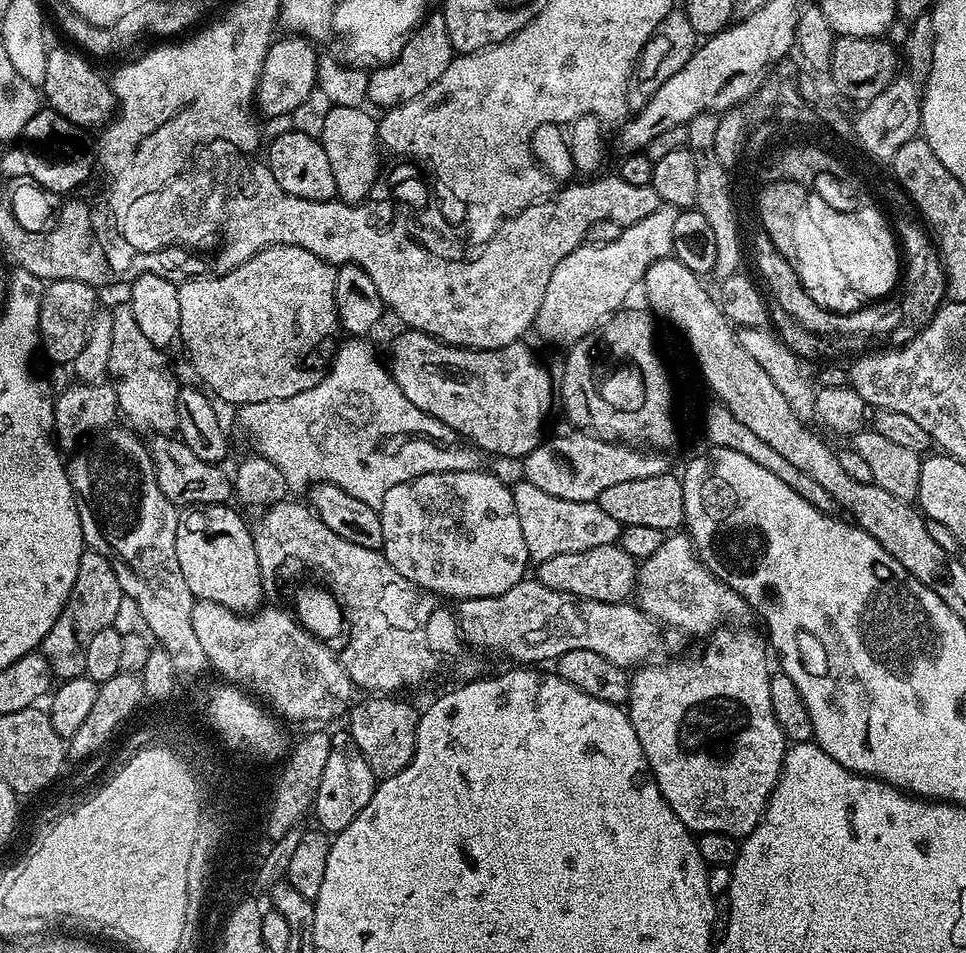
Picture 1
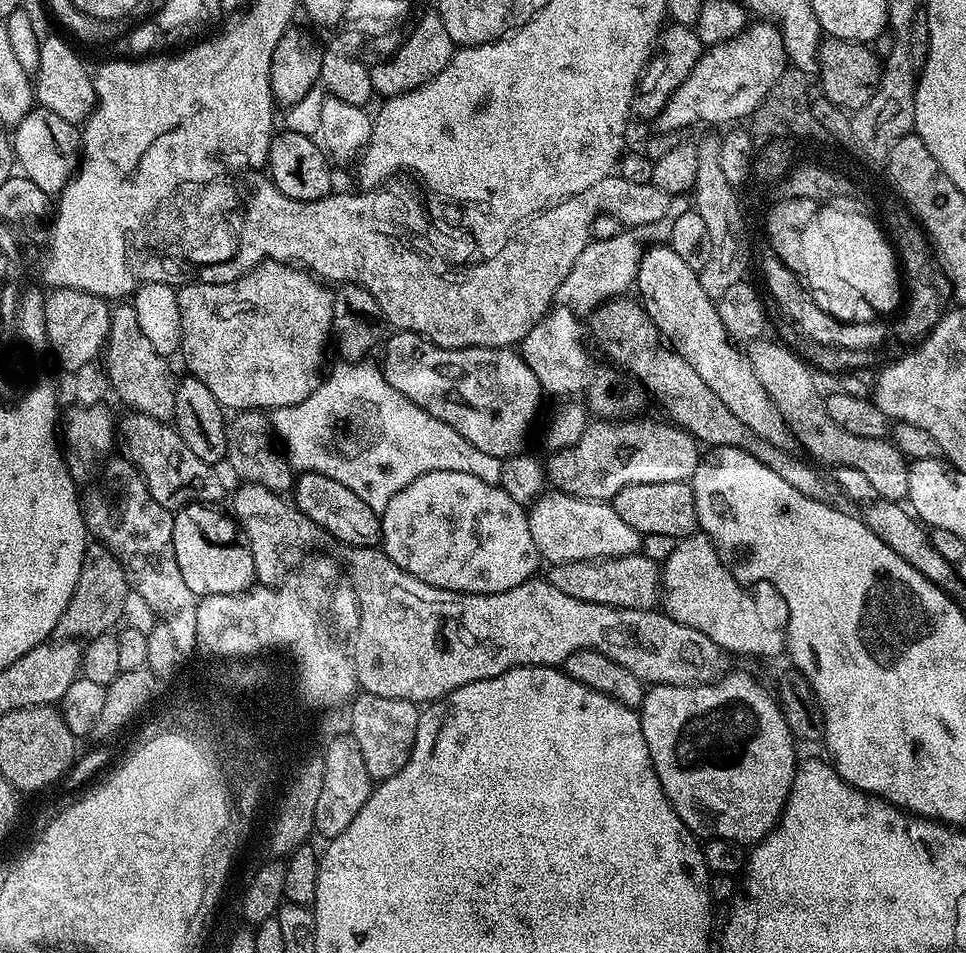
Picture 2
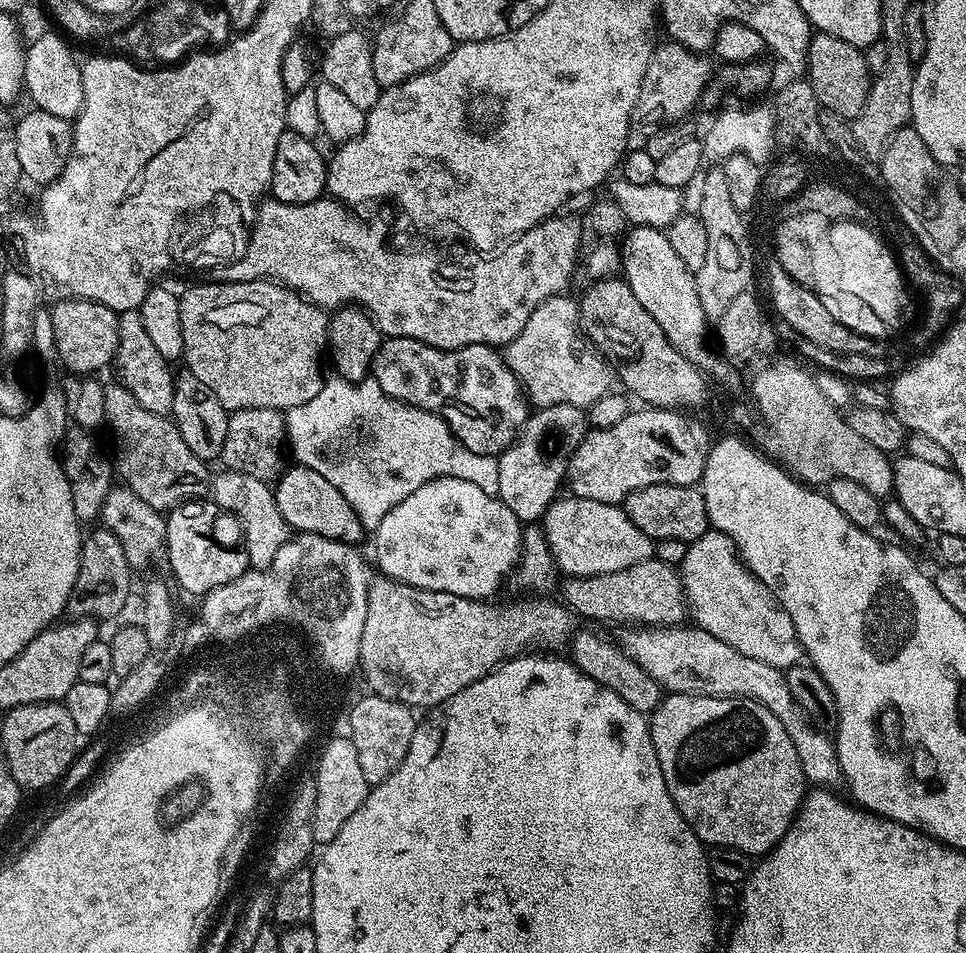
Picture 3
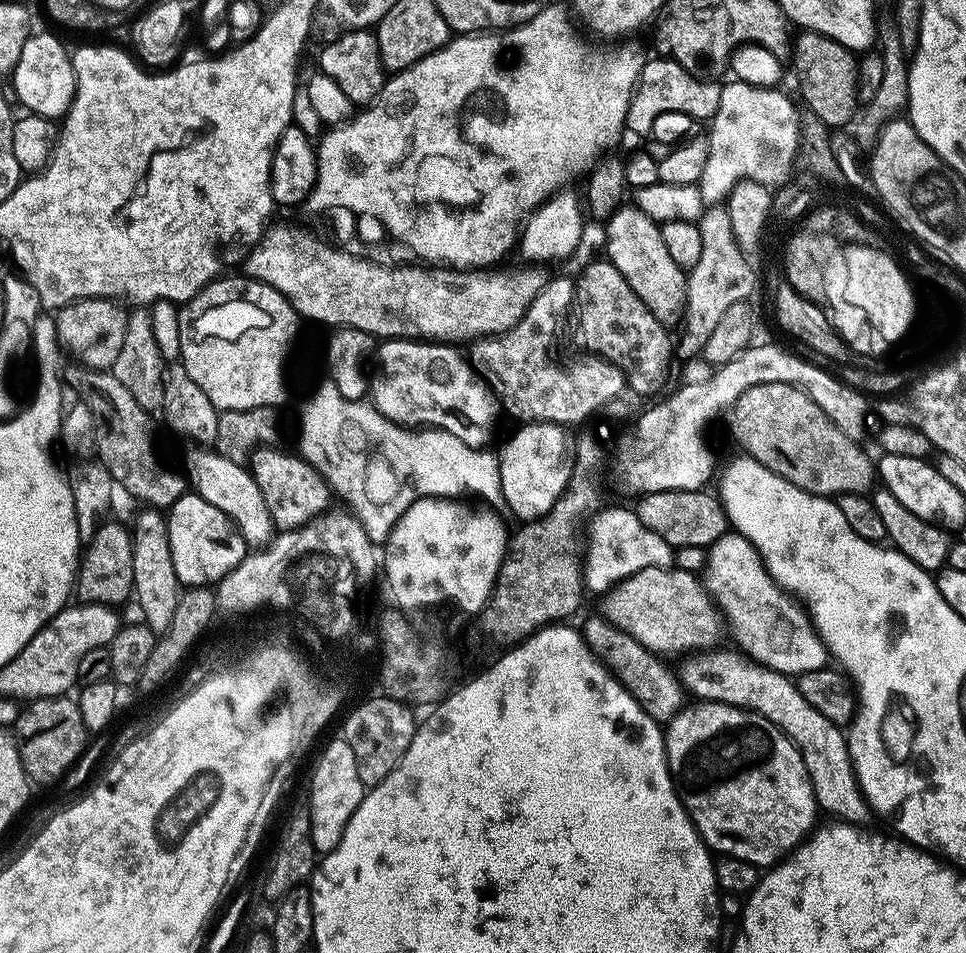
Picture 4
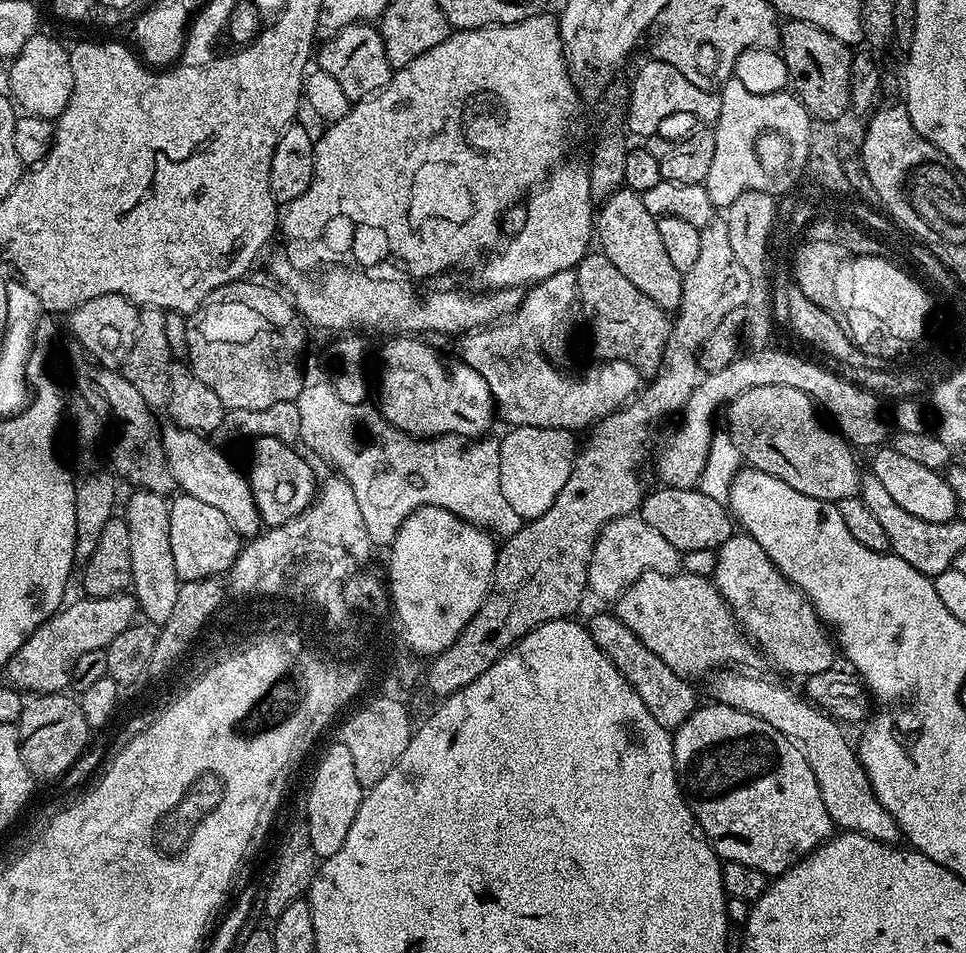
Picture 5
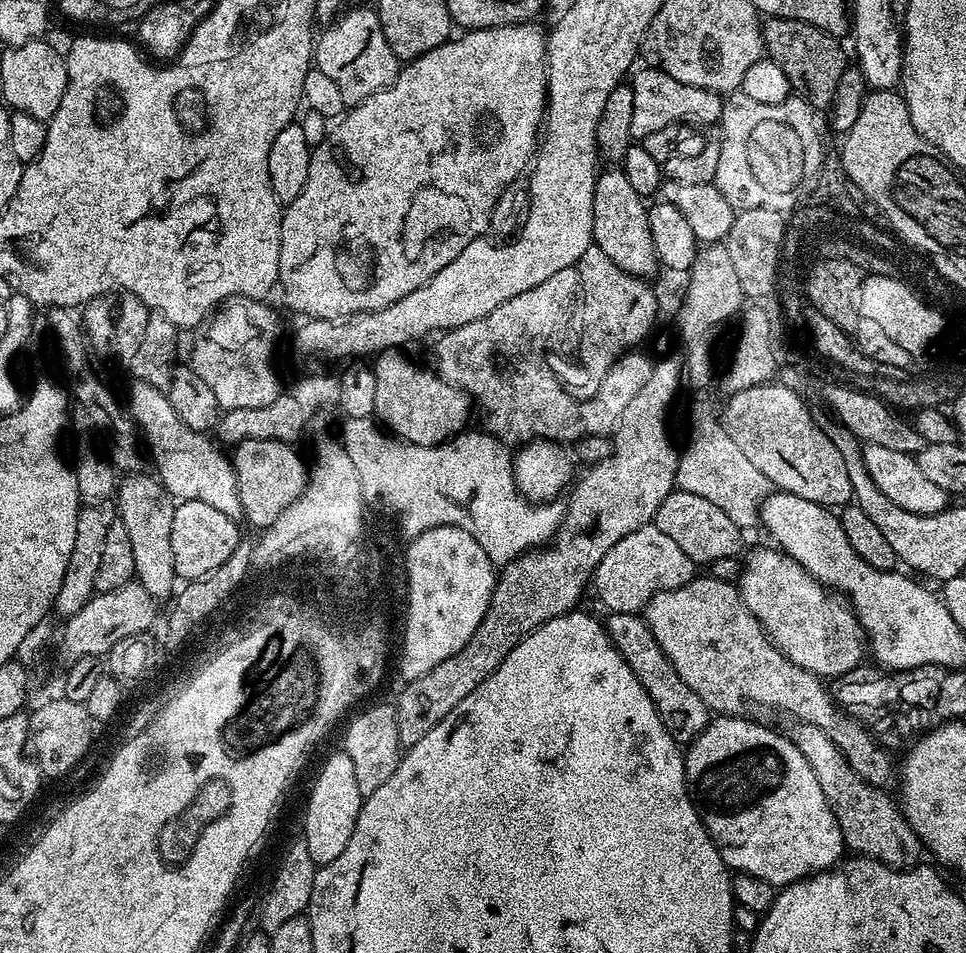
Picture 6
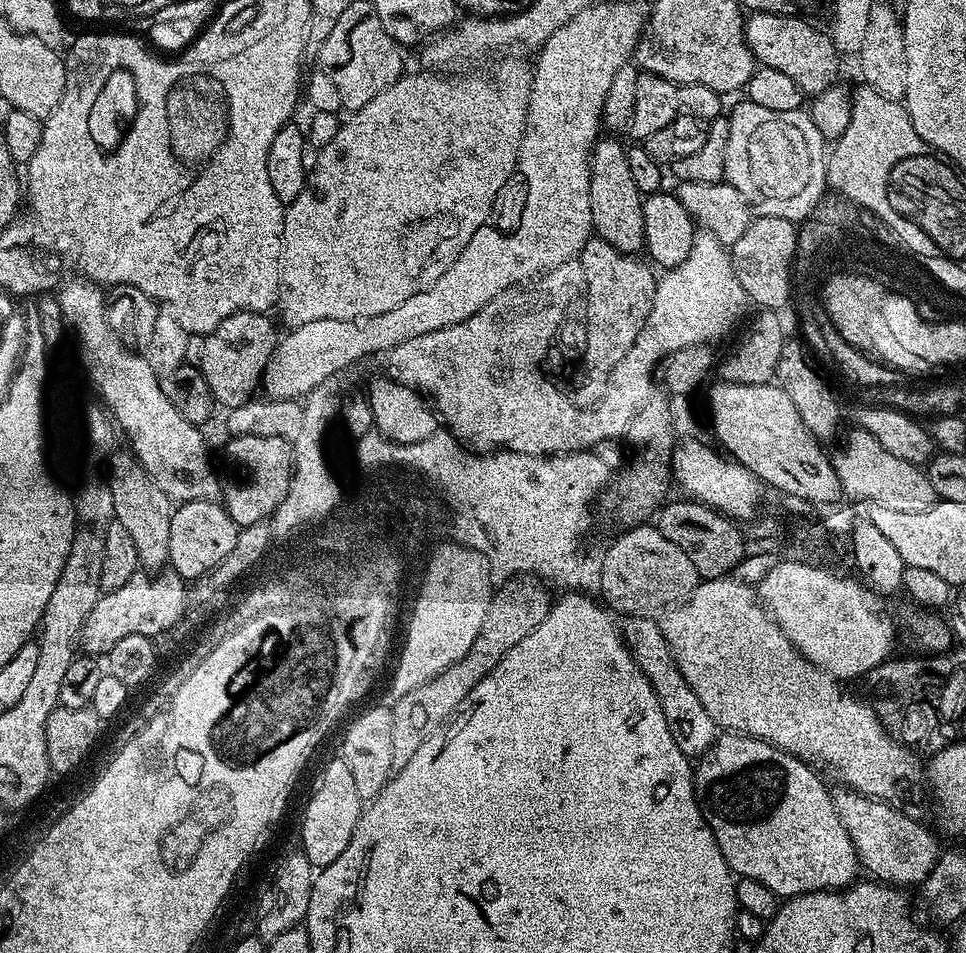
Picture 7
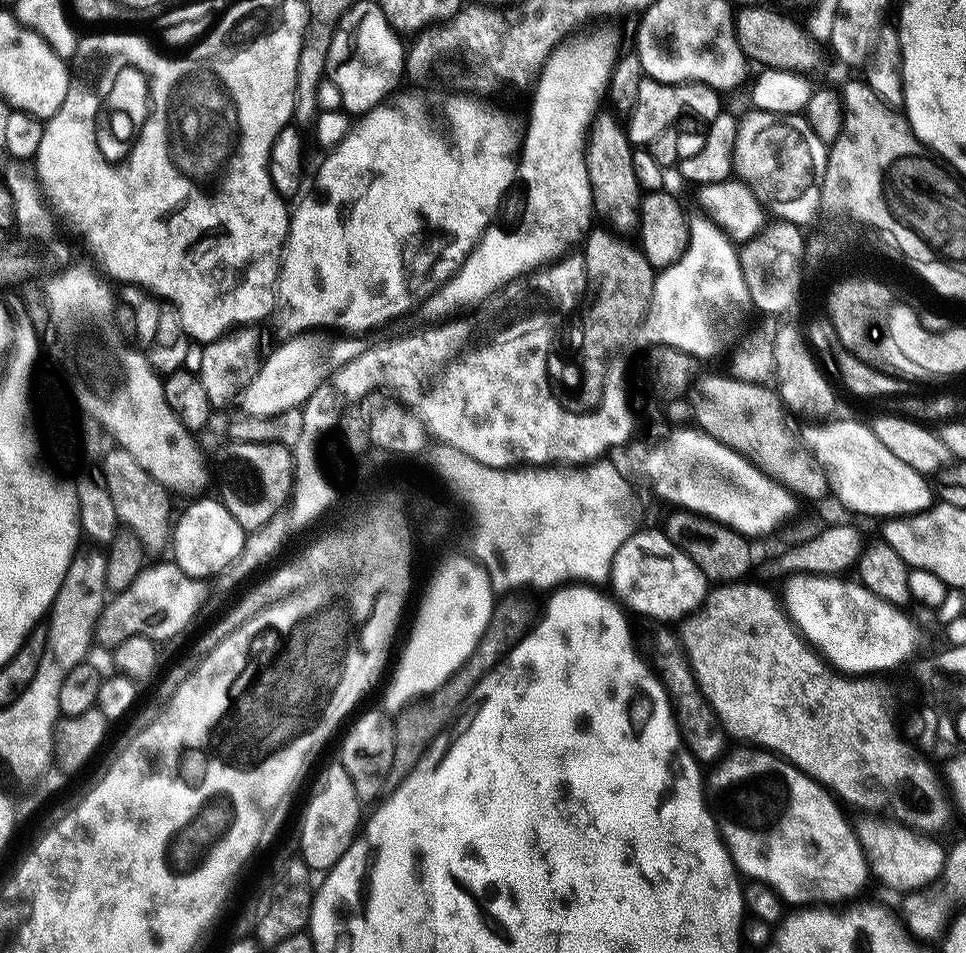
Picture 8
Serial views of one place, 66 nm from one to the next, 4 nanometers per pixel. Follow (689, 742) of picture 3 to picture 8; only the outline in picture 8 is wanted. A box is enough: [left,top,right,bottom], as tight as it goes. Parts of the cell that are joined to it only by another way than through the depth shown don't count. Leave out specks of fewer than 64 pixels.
[706,746,870,906]

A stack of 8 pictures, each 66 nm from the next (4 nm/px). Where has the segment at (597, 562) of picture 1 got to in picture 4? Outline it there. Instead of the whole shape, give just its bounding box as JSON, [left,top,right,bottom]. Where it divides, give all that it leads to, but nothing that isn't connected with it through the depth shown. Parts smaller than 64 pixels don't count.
[599,567,722,653]

